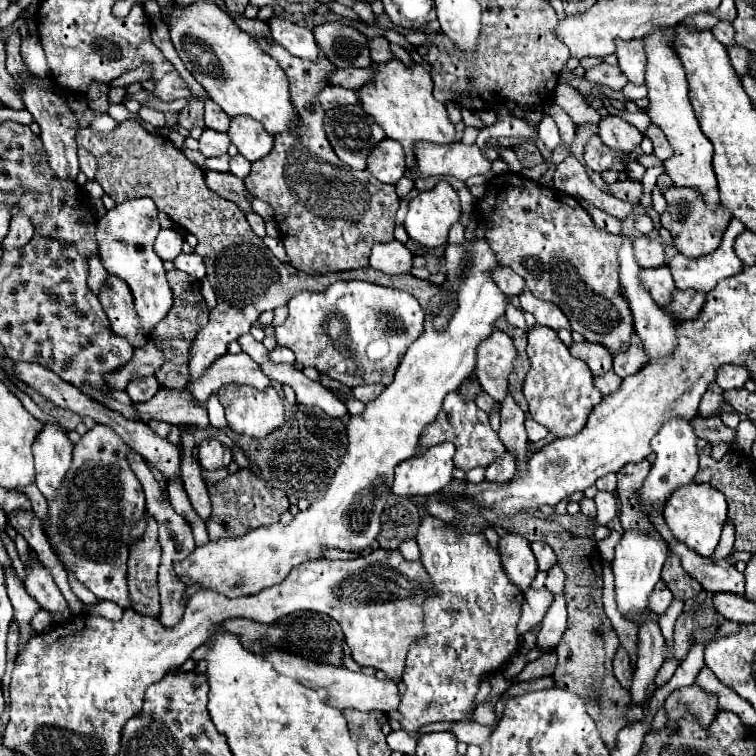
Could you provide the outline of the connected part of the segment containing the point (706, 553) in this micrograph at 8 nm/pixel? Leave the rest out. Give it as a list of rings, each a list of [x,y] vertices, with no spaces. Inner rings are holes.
[[[688,483],[684,487],[680,487],[668,501],[664,507],[664,519],[668,529],[674,533],[674,537],[678,541],[682,541],[686,547],[690,547],[692,551],[696,551],[700,557],[710,557],[720,541],[720,533],[722,527],[726,523],[726,499],[724,495],[714,489],[708,483]]]

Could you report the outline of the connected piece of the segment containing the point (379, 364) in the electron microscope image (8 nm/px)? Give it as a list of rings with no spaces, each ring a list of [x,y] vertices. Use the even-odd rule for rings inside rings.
[[[338,281],[322,293],[298,293],[288,301],[288,309],[290,315],[286,323],[276,327],[278,345],[292,349],[296,361],[304,367],[314,367],[346,387],[372,383],[388,387],[394,381],[394,373],[404,357],[404,351],[424,331],[424,311],[410,293],[364,281]]]

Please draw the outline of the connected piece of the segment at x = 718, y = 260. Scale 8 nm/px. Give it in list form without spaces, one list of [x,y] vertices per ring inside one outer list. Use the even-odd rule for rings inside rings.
[[[730,221],[720,247],[710,253],[708,257],[700,259],[688,259],[684,255],[676,255],[668,267],[672,271],[672,277],[676,281],[676,289],[694,289],[708,293],[716,287],[720,279],[732,277],[742,271],[742,261],[734,253],[734,239],[738,233],[744,231],[744,225],[740,221]]]

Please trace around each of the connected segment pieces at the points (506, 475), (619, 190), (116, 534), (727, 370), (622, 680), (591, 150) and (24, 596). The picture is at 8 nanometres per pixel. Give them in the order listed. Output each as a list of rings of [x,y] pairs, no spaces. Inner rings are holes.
[[[504,453],[498,461],[486,467],[486,481],[490,483],[506,483],[514,477],[514,459],[512,453]]]
[[[624,179],[624,181],[616,181],[608,187],[608,193],[628,201],[628,203],[640,203],[640,195],[642,195],[642,185],[634,179]]]
[[[96,425],[76,445],[66,481],[54,499],[48,501],[46,537],[64,565],[86,585],[98,601],[132,607],[126,585],[126,559],[132,521],[146,513],[144,491],[126,461],[128,445],[112,429]]]
[[[722,365],[716,371],[716,383],[726,391],[726,389],[740,389],[748,381],[748,371],[740,365]]]
[[[624,647],[616,649],[614,659],[612,659],[612,667],[614,667],[614,677],[618,679],[618,683],[628,689],[628,685],[632,683],[632,669],[630,669],[628,653],[626,653]]]
[[[592,135],[586,149],[584,149],[584,161],[586,167],[590,167],[592,171],[606,171],[606,169],[614,169],[614,171],[624,171],[626,163],[620,161],[620,153],[608,149],[606,145],[602,145],[598,135]]]
[[[6,573],[6,585],[8,585],[8,597],[14,605],[14,619],[20,625],[20,641],[28,641],[34,635],[34,629],[30,625],[36,611],[40,611],[40,605],[34,597],[30,597],[22,585],[22,581],[14,573]]]

